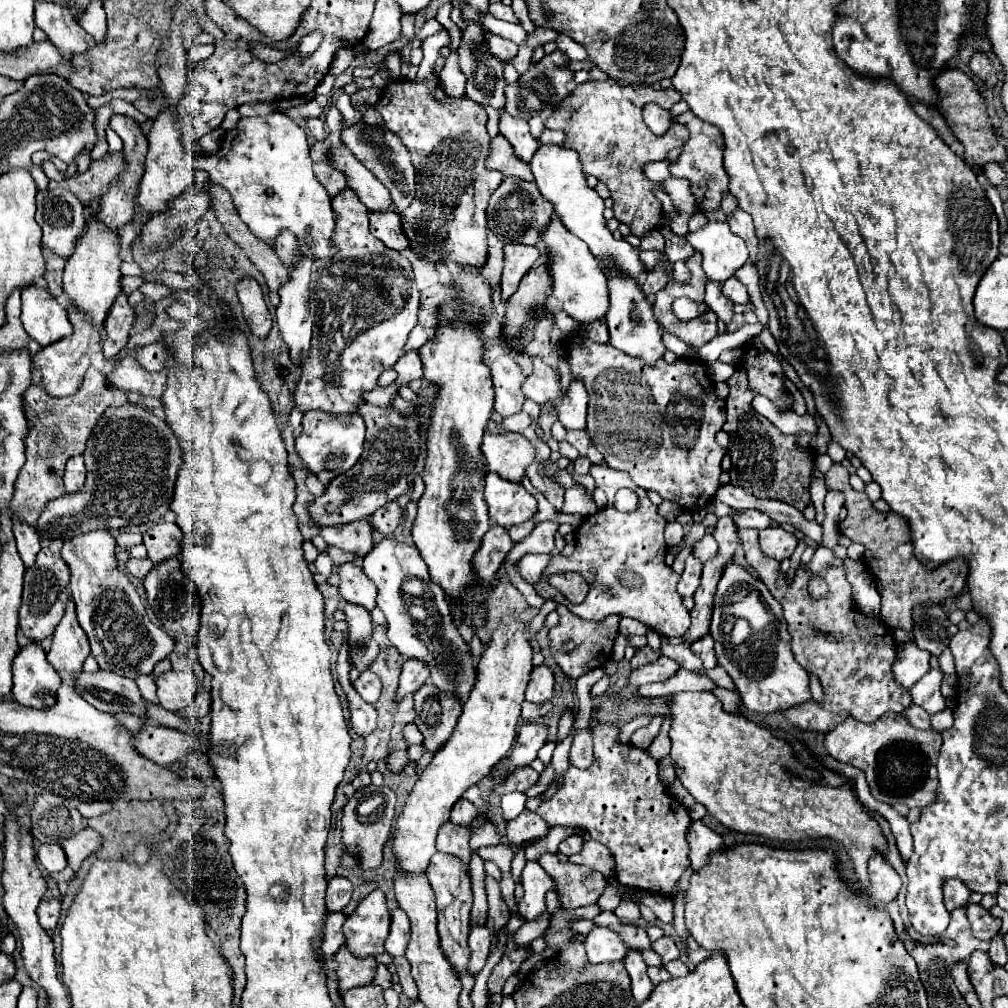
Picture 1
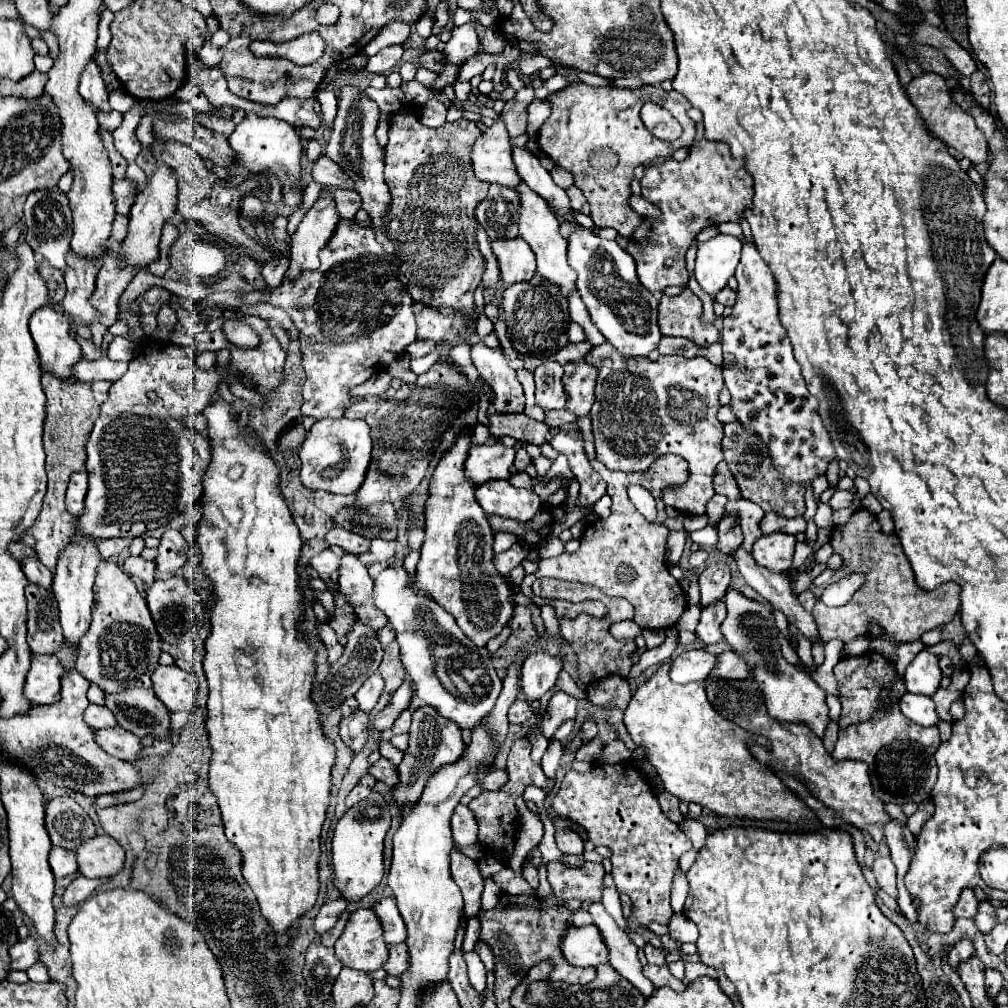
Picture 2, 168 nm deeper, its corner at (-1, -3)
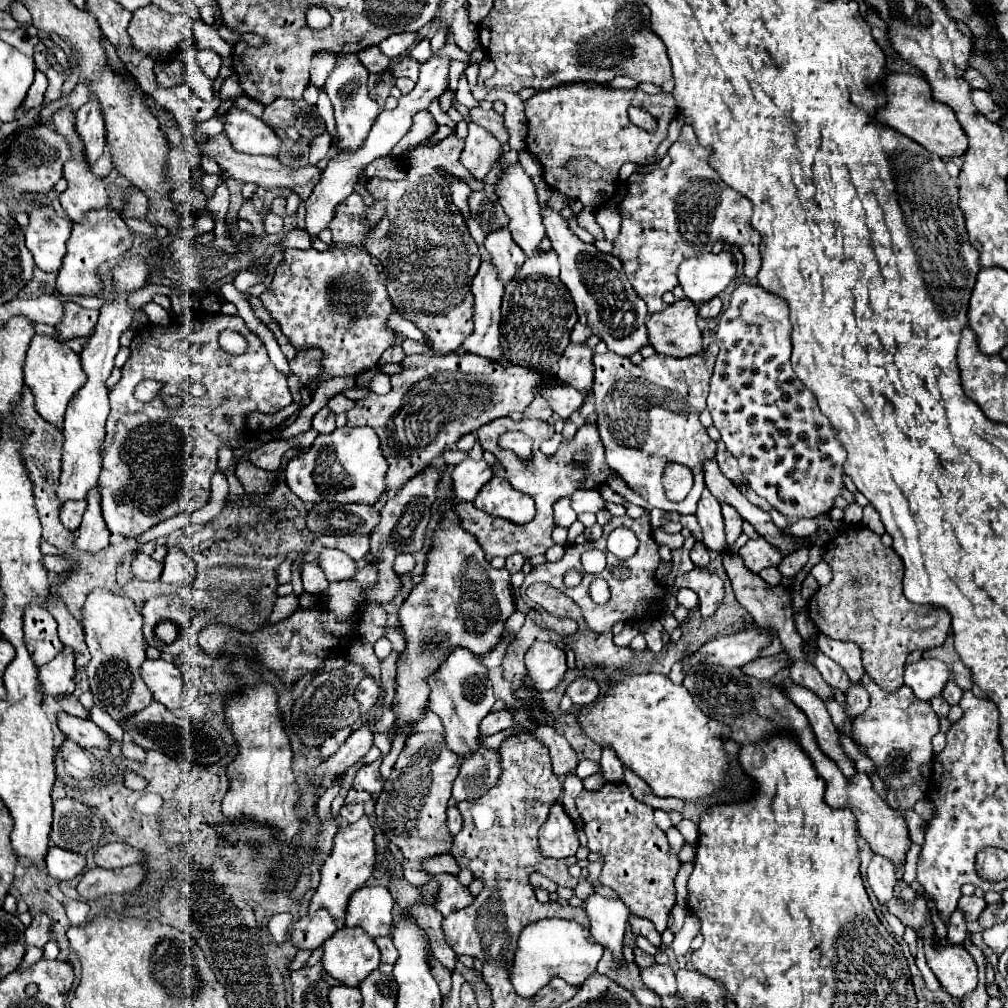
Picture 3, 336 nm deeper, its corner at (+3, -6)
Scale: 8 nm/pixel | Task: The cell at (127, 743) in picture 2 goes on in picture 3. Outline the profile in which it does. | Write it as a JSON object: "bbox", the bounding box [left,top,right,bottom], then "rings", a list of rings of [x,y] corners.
{"bbox":[57,711,113,749],"rings":[[[65,711],[57,713],[57,727],[65,737],[69,737],[71,741],[75,741],[77,745],[81,745],[85,749],[89,749],[89,747],[109,749],[109,745],[113,743],[111,737],[107,733],[103,733],[91,719],[79,719]]]}

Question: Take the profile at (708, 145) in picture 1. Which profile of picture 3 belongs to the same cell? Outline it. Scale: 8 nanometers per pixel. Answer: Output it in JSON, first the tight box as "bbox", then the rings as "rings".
{"bbox":[611,125,761,315],"rings":[[[685,125],[669,149],[671,165],[667,169],[633,173],[629,177],[627,195],[619,205],[621,231],[613,241],[611,255],[623,263],[635,293],[647,303],[649,315],[667,307],[661,297],[679,285],[679,265],[689,257],[709,253],[717,241],[739,247],[745,257],[743,273],[747,279],[755,279],[759,271],[761,237],[749,223],[751,203],[721,181],[719,173],[707,163],[709,153],[711,149],[697,143],[693,127]]]}

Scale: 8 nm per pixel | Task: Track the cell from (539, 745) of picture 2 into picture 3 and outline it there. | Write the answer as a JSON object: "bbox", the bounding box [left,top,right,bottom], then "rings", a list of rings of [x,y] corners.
{"bbox":[601,748,623,783],"rings":[[[609,748],[602,749],[601,773],[609,783],[621,783],[623,781],[623,765],[617,761],[617,755]]]}

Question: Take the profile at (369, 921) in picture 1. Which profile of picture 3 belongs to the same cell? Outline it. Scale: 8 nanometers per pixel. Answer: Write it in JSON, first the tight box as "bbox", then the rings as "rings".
{"bbox":[323,927,379,987],"rings":[[[341,927],[323,945],[323,971],[349,987],[359,983],[379,965],[375,941],[359,927]]]}

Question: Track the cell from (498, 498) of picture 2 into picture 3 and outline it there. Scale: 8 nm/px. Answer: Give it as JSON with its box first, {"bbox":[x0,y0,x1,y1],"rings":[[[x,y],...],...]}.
{"bbox":[473,475,535,523],"rings":[[[493,475],[475,497],[473,505],[493,517],[507,519],[511,523],[529,523],[535,517],[535,501],[515,491],[507,479]]]}

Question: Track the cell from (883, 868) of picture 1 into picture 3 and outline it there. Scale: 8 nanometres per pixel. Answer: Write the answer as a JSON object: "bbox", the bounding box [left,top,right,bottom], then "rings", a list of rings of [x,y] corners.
{"bbox":[867,855,897,903],"rings":[[[873,855],[869,867],[867,867],[867,883],[877,895],[881,903],[887,903],[889,897],[893,897],[893,887],[897,883],[893,863],[887,861],[881,855]]]}

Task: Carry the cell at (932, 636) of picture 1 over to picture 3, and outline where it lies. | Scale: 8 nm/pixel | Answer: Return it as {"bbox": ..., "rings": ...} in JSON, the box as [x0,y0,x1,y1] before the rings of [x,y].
{"bbox":[943,681,963,705],"rings":[[[949,681],[947,687],[945,687],[945,691],[943,691],[943,699],[945,699],[949,705],[957,705],[957,703],[961,701],[961,695],[963,695],[963,691],[961,691],[953,681]]]}

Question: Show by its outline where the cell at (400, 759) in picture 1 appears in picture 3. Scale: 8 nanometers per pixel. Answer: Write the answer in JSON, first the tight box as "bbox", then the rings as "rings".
{"bbox":[353,759,383,793],"rings":[[[377,759],[377,761],[369,763],[369,765],[363,765],[357,771],[355,779],[353,779],[353,789],[357,789],[357,791],[369,791],[369,793],[379,793],[383,789],[379,765],[381,765],[381,759]]]}

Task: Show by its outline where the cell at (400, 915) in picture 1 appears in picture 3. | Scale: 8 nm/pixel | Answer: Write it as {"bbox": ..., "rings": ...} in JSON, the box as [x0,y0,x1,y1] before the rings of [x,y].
{"bbox":[345,887,395,937],"rings":[[[361,887],[349,899],[345,925],[361,927],[369,937],[383,937],[391,933],[393,927],[393,907],[395,899],[391,897],[387,887]]]}

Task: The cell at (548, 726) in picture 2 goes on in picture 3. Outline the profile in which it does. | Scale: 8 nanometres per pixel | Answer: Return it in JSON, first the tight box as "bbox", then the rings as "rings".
{"bbox":[567,679,599,705],"rings":[[[575,679],[569,689],[567,695],[573,699],[575,705],[581,705],[581,701],[595,701],[599,695],[599,683],[597,679]]]}

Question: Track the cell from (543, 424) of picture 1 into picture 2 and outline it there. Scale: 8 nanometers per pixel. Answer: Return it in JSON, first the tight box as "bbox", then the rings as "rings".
{"bbox":[544,409,576,428],"rings":[[[567,409],[550,410],[546,411],[545,414],[544,423],[549,428],[559,428],[563,424],[576,421],[576,416],[574,414],[569,414]]]}

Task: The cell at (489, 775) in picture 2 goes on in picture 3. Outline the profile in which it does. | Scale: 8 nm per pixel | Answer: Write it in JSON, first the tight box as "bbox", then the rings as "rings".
{"bbox":[453,747,499,801],"rings":[[[479,747],[477,753],[461,763],[459,777],[453,783],[453,797],[457,801],[475,801],[495,785],[499,775],[499,753]]]}

